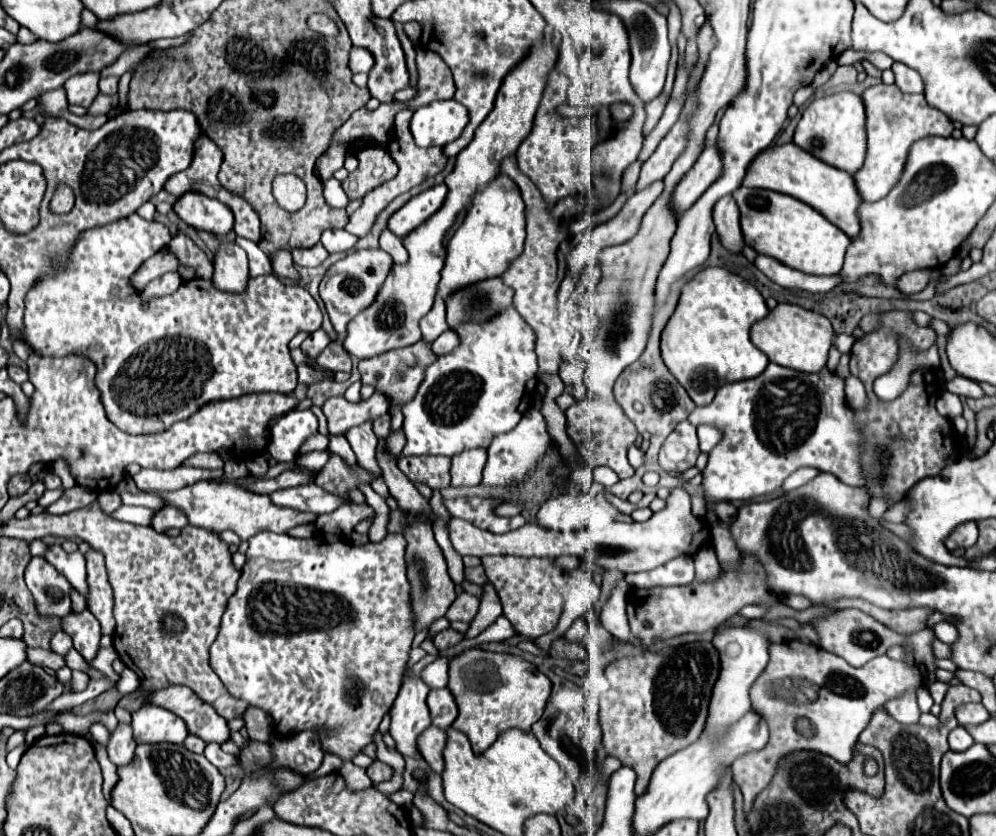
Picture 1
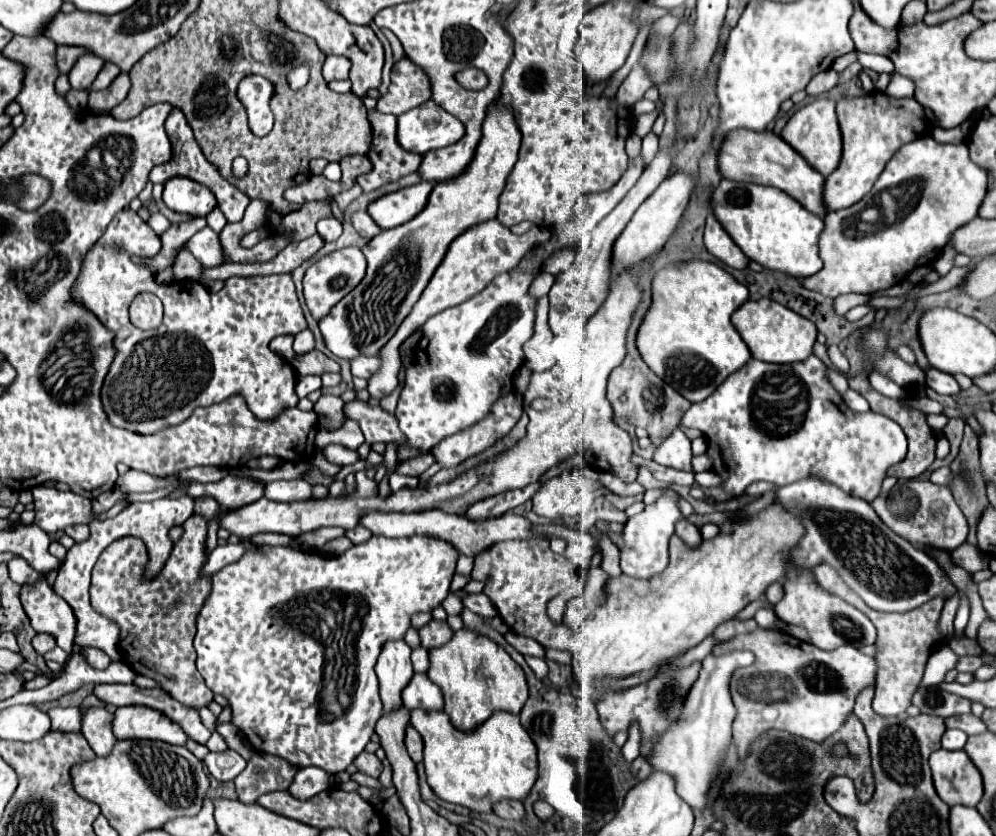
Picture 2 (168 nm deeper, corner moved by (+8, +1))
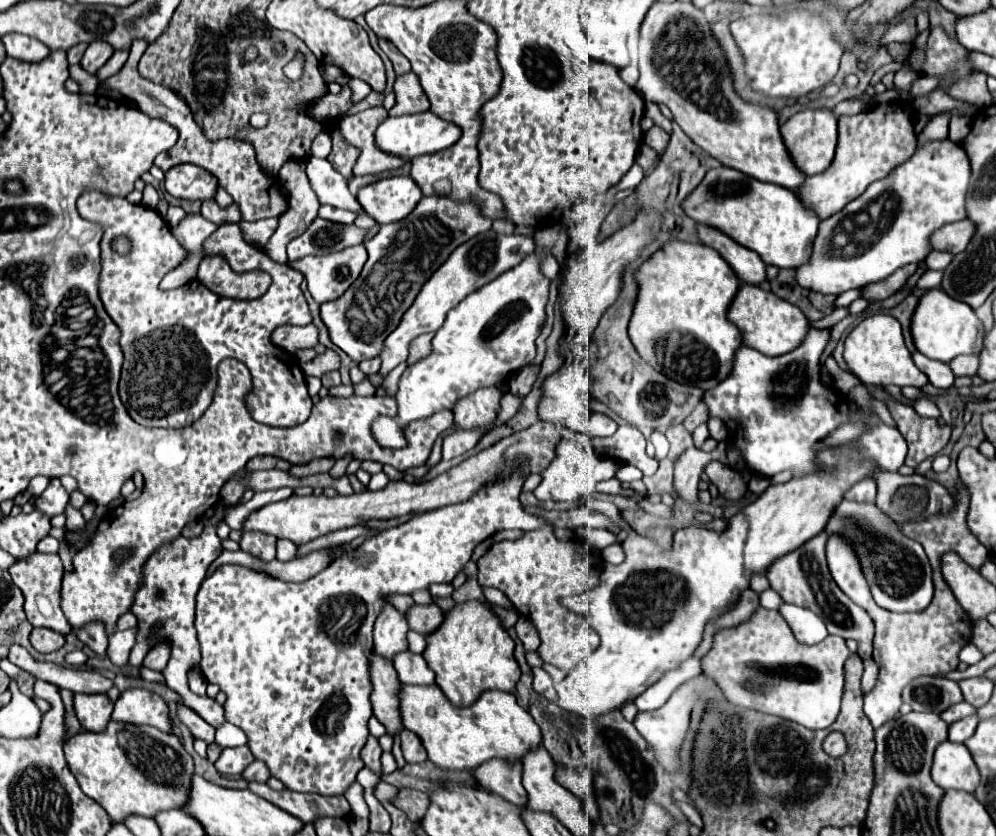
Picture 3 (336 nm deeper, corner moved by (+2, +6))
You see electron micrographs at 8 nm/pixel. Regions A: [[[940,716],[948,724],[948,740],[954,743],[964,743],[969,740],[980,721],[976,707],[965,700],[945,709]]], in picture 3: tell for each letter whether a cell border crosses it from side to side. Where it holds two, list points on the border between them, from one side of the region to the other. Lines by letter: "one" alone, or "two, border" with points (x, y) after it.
A: two, border (976, 712), (962, 719), (955, 720), (948, 725)

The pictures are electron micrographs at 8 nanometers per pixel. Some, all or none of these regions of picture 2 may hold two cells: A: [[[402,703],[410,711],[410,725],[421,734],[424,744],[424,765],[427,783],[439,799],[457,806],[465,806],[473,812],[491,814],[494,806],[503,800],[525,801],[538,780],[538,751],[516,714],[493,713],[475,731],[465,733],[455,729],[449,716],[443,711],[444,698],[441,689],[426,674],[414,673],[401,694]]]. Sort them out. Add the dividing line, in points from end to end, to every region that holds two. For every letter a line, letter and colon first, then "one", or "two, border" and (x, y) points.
A: two, border (410, 711), (412, 709), (442, 711)

